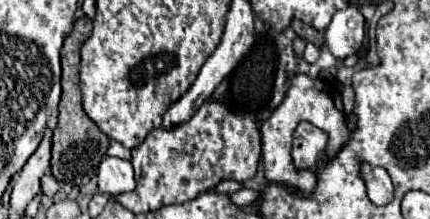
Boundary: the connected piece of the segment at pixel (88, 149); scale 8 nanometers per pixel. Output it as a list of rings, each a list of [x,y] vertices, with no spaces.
[[[80,16],[74,22],[72,32],[66,36],[62,46],[62,100],[60,100],[58,126],[52,136],[52,174],[62,186],[86,184],[98,170],[98,164],[102,162],[110,146],[110,138],[102,134],[102,130],[98,130],[98,126],[86,116],[80,100],[80,78],[78,78],[80,46],[88,38],[88,30],[92,30],[92,20],[88,16]]]

